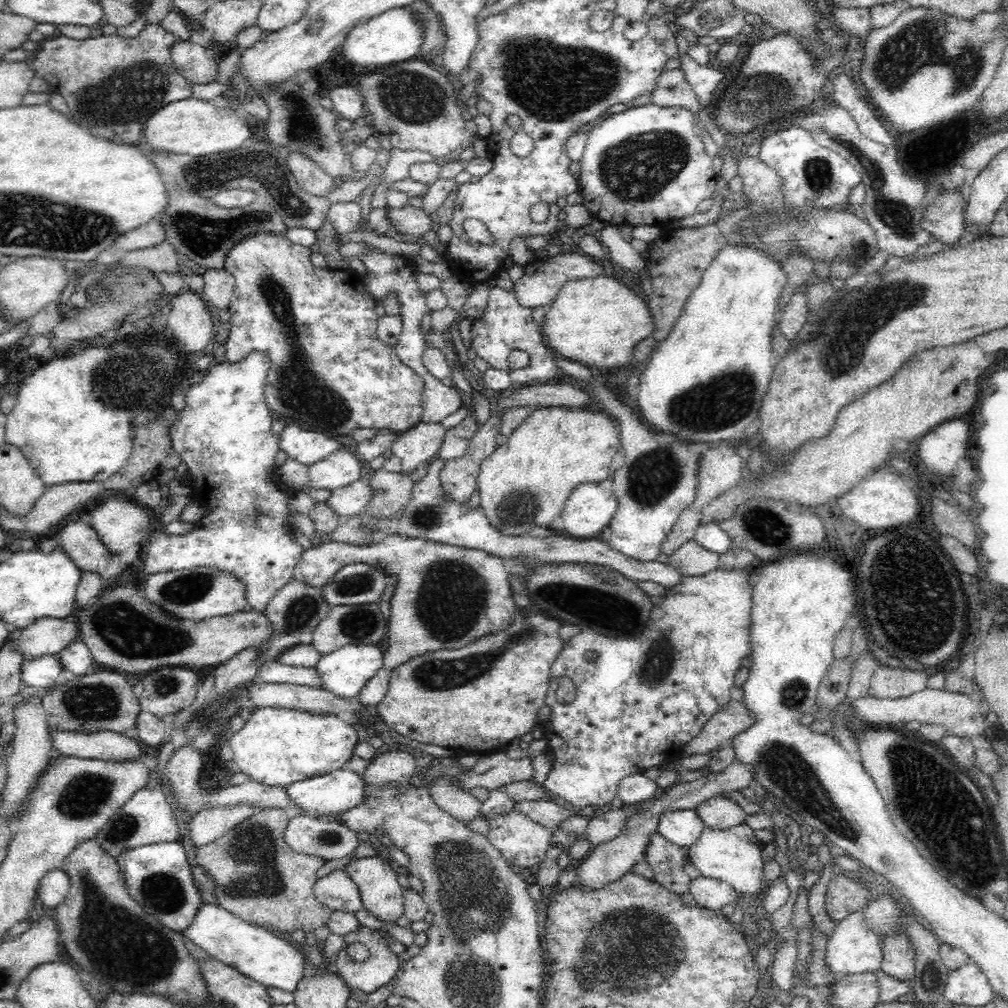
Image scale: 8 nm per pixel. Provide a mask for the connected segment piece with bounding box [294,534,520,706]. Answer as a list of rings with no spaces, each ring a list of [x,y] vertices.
[[[390,534],[383,536],[379,544],[357,546],[326,541],[305,552],[304,557],[296,566],[294,580],[312,587],[324,588],[332,582],[344,566],[354,564],[354,562],[380,566],[389,576],[398,577],[398,587],[390,600],[391,616],[388,620],[387,636],[383,645],[382,666],[357,698],[364,705],[378,704],[385,697],[389,690],[391,674],[400,664],[406,664],[406,661],[414,660],[428,652],[464,648],[466,644],[472,644],[482,636],[502,632],[516,623],[515,617],[520,608],[514,600],[509,573],[506,572],[501,558],[489,555],[482,550],[436,543],[418,537]]]

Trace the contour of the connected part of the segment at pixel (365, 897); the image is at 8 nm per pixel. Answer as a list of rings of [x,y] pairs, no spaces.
[[[376,855],[352,858],[343,871],[357,886],[363,908],[382,922],[398,923],[398,918],[403,916],[403,887],[396,879],[396,872],[384,858],[376,857]]]

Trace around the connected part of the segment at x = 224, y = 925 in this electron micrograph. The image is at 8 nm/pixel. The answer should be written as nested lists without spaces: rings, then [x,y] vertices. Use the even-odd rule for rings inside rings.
[[[202,903],[194,913],[192,922],[182,933],[187,940],[206,950],[216,961],[241,972],[266,988],[274,986],[293,993],[302,978],[305,962],[298,949],[276,937],[269,929],[248,924],[214,903]]]

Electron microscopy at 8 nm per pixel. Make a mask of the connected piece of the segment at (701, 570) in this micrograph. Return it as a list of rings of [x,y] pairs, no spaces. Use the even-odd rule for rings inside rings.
[[[694,540],[687,541],[670,555],[670,565],[683,577],[703,576],[719,569],[719,555]]]

